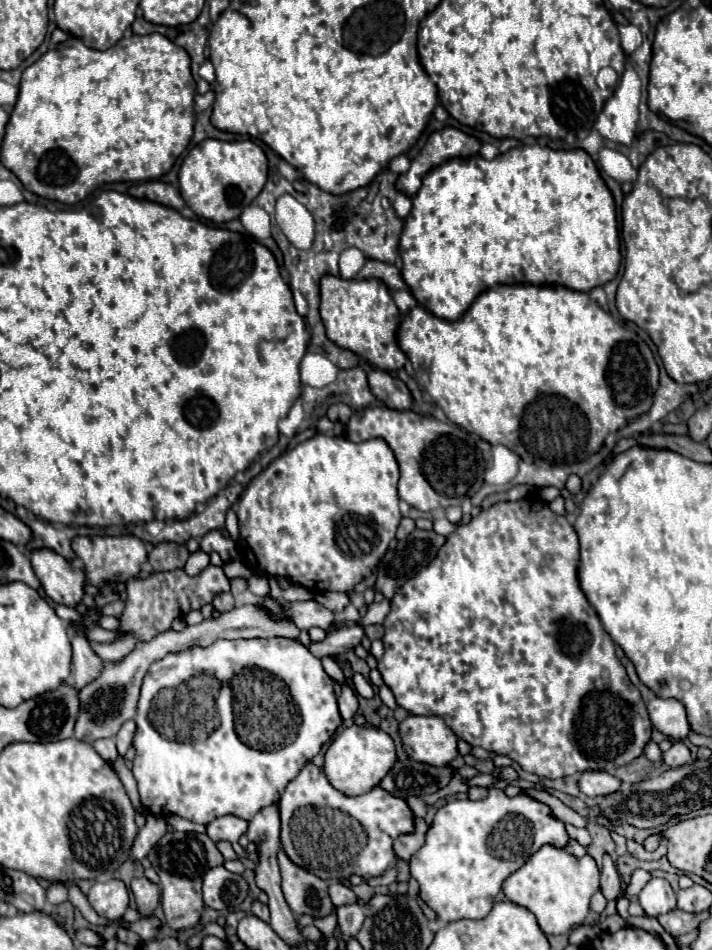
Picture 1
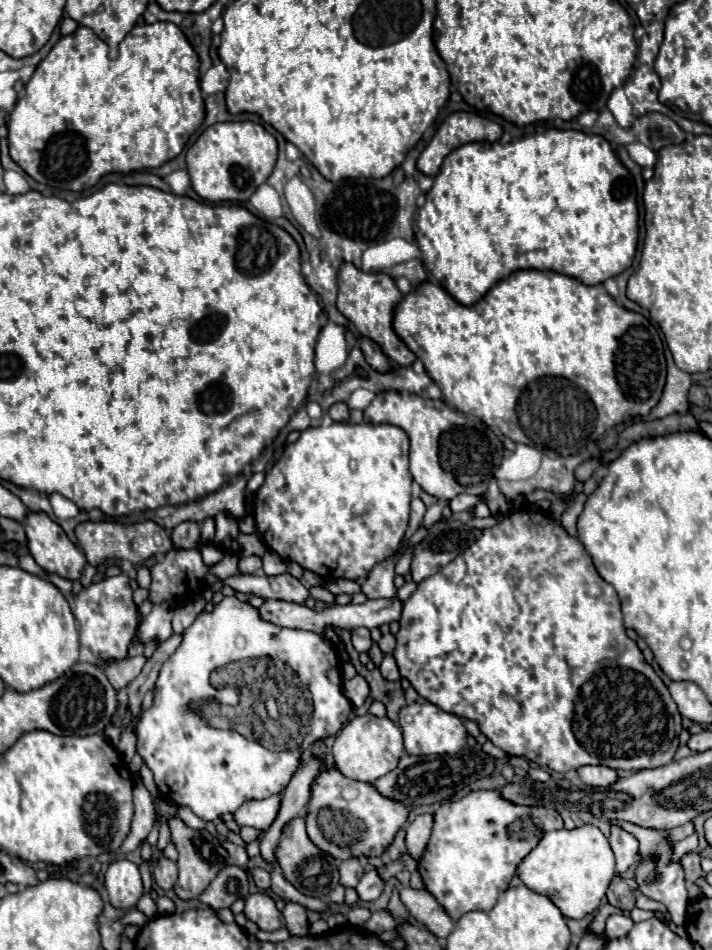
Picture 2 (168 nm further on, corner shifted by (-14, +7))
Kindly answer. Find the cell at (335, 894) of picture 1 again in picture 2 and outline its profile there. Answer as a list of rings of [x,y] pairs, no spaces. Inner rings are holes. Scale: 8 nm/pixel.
[[[356,858],[344,860],[340,864],[340,884],[344,888],[356,888],[358,880],[362,878],[362,874],[364,874],[364,868],[362,868],[362,864]]]

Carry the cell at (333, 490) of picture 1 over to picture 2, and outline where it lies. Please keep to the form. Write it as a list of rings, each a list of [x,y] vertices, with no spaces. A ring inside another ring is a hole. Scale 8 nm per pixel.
[[[334,422],[332,426],[324,428],[308,428],[300,434],[300,438],[290,444],[280,460],[274,464],[274,468],[266,474],[266,482],[260,486],[260,490],[256,492],[256,504],[254,504],[254,518],[256,518],[256,528],[258,534],[262,536],[264,544],[274,550],[276,554],[280,554],[282,560],[286,562],[298,562],[304,570],[310,570],[318,576],[322,576],[324,580],[338,580],[338,578],[346,578],[346,580],[358,580],[358,578],[366,578],[370,568],[374,568],[374,564],[380,564],[382,560],[390,558],[398,546],[400,540],[406,534],[408,528],[408,520],[410,520],[410,484],[412,484],[412,476],[408,470],[408,436],[404,434],[402,428],[396,428],[392,424],[342,424],[342,422]]]

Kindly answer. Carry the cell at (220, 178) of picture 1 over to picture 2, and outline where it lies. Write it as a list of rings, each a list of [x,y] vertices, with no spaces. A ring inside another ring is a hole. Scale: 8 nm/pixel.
[[[258,122],[212,124],[186,152],[192,188],[208,202],[246,202],[274,172],[276,158],[276,138]]]

